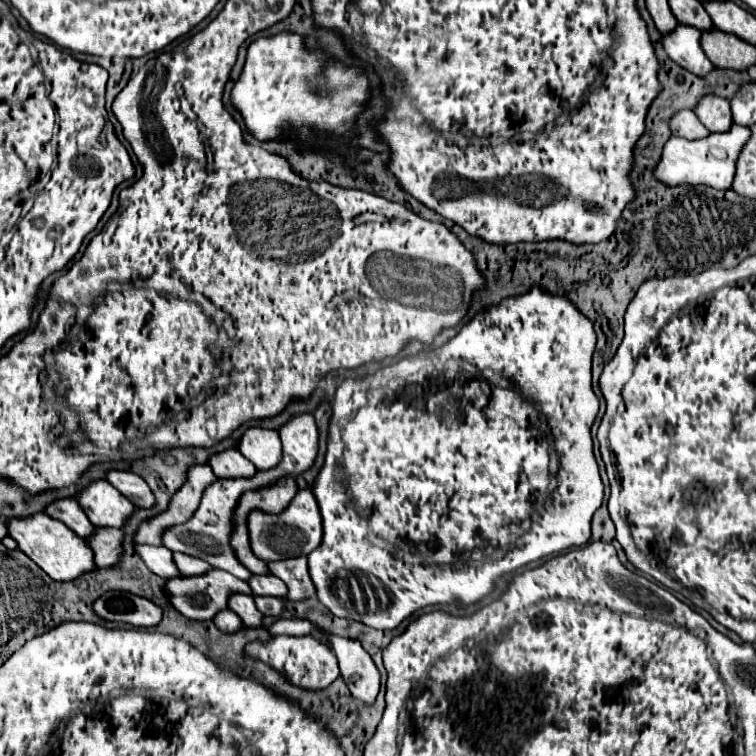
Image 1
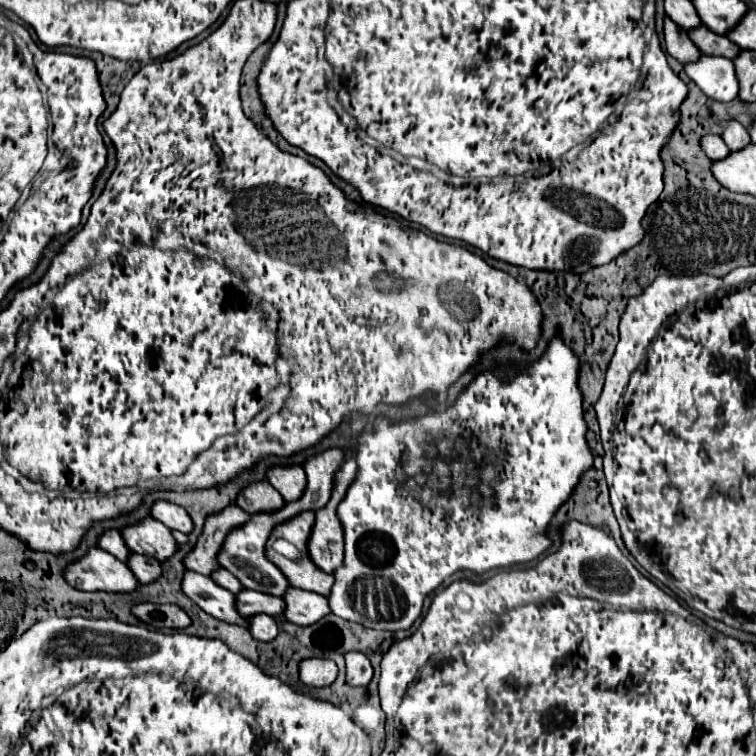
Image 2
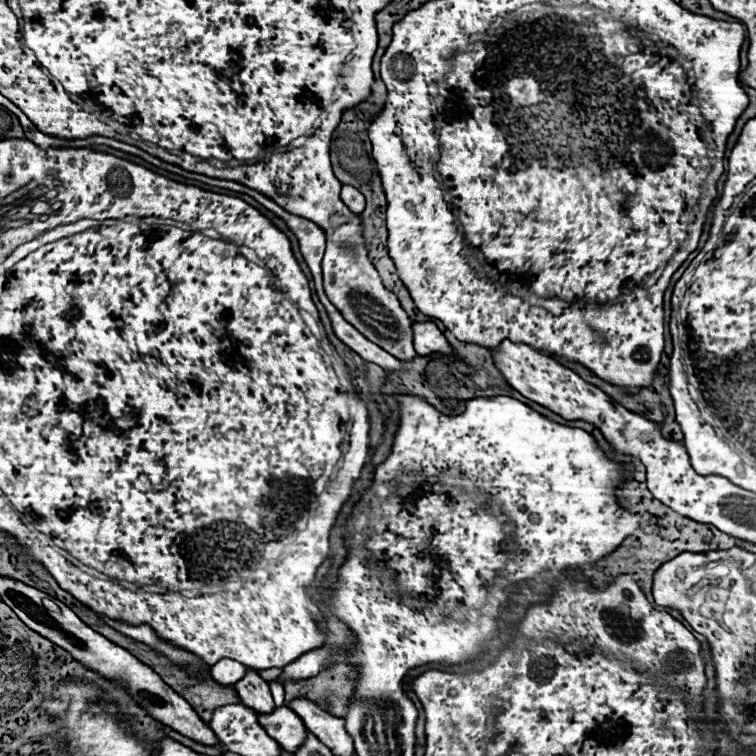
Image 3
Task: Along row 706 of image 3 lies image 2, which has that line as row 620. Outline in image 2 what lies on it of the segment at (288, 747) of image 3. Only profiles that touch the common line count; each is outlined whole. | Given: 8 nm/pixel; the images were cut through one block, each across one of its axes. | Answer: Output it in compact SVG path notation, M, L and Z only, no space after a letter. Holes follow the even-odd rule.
M242 590L236 596L236 608L238 608L240 616L244 616L244 618L250 618L254 614L268 614L272 618L286 622L282 598L276 598L270 594L260 594L254 590Z

